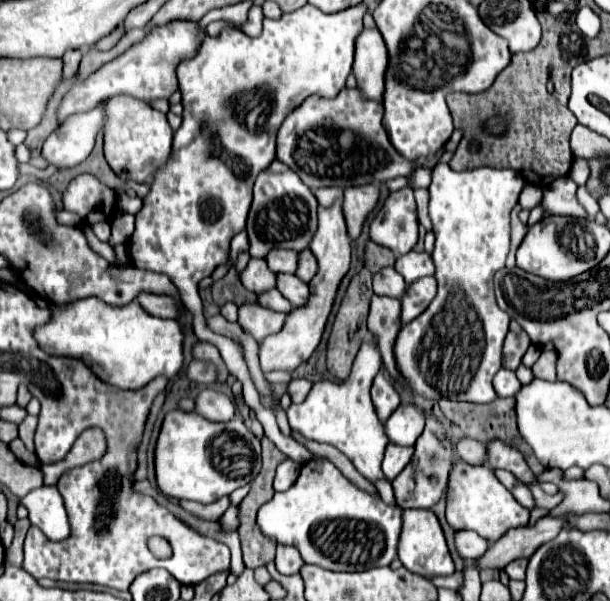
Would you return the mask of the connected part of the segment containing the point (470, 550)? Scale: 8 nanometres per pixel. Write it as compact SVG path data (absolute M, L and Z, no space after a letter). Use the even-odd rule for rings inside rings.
M457 531L455 545L463 559L479 559L489 547L489 543L481 539L475 531Z

